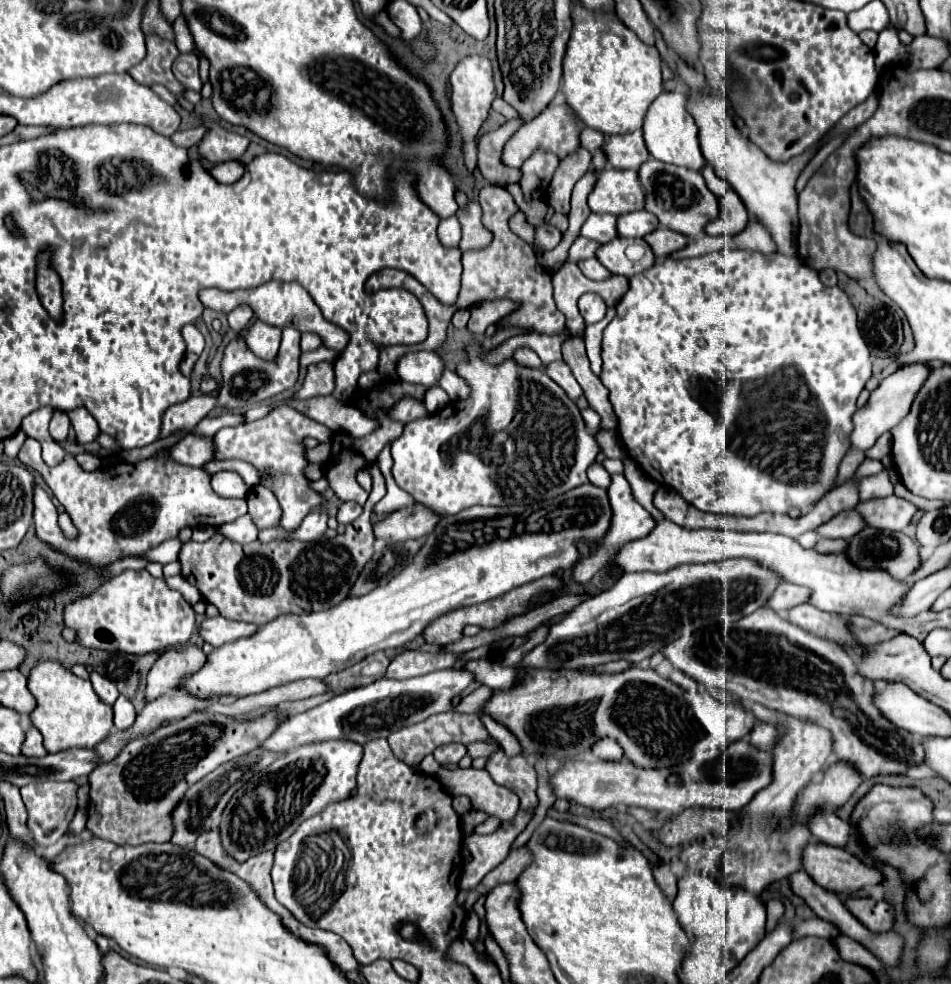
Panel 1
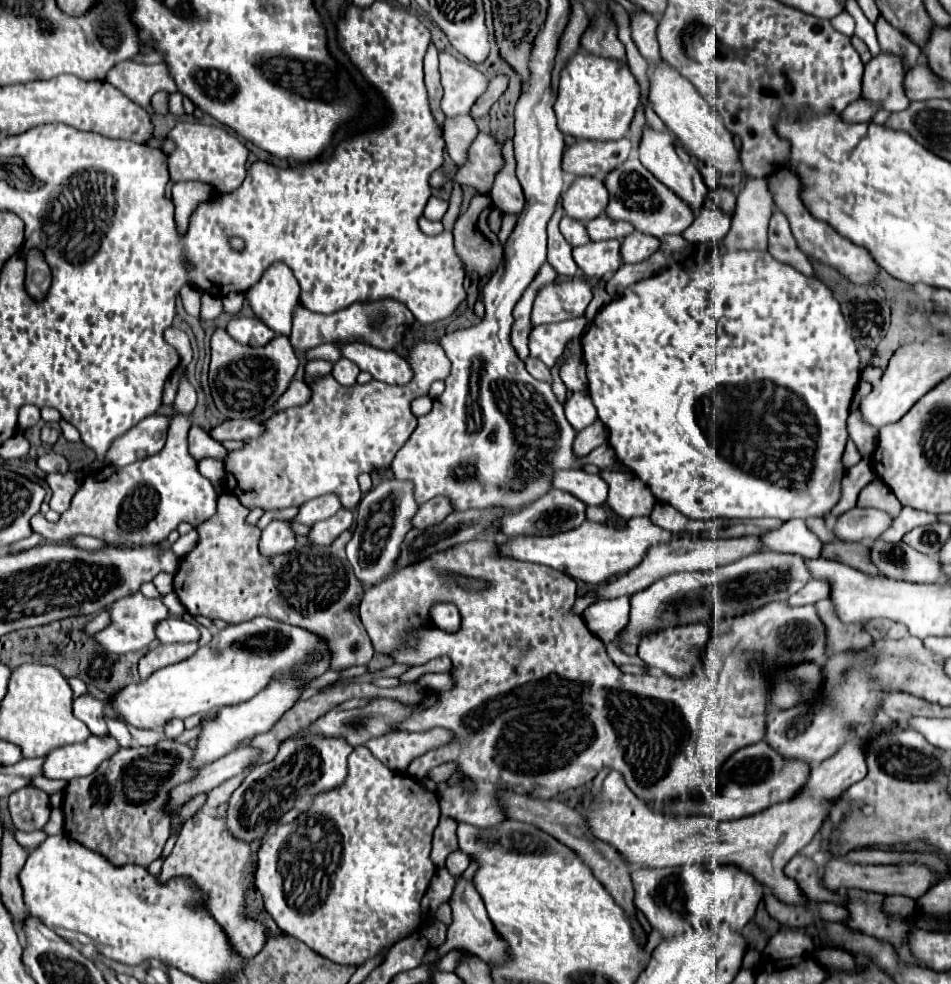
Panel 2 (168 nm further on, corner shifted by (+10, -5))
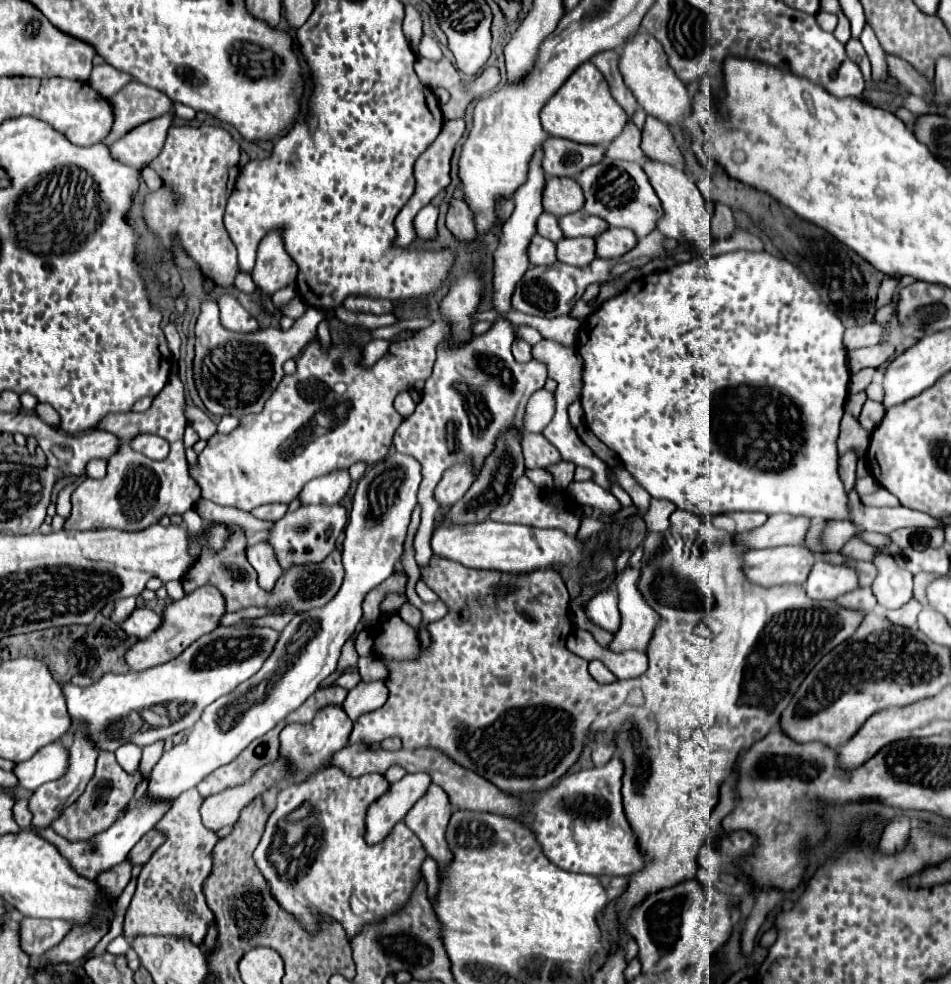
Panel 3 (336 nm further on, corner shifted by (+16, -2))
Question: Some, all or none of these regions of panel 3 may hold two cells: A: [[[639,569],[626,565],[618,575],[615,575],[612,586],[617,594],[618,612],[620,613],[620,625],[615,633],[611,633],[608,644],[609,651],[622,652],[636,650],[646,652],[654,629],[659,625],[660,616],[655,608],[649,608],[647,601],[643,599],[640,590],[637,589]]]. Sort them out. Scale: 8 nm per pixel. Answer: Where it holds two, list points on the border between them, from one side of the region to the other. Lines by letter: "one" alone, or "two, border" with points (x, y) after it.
A: one

